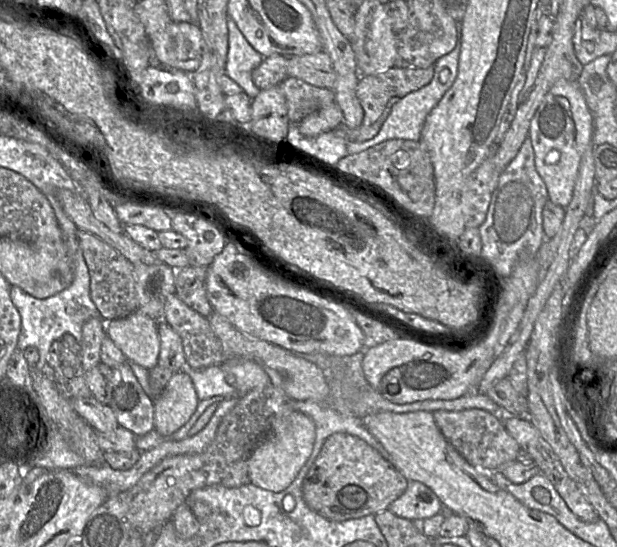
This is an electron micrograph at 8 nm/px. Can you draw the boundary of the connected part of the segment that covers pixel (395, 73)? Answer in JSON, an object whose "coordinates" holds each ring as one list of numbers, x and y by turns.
{"coordinates":[[393,66,378,74,361,76,357,85,356,95,364,110,364,118,362,124,357,129,347,129,347,141,362,143,375,137,394,104,407,94,429,84,433,76,433,66,425,69,402,69]]}

